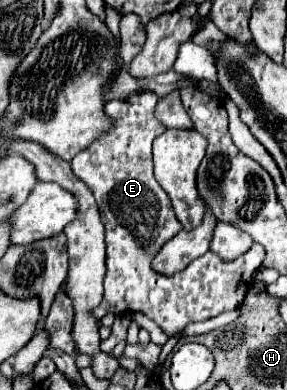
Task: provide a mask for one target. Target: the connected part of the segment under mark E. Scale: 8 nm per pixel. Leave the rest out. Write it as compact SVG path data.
M137 91L125 101L109 101L105 105L105 115L113 119L111 129L101 133L101 137L97 137L87 149L77 153L71 167L77 179L89 185L95 195L101 221L105 225L105 293L93 315L101 319L107 313L125 313L125 309L139 311L173 337L191 321L205 321L225 311L239 309L253 281L253 273L261 267L265 251L261 245L253 245L235 261L223 261L215 253L207 251L205 257L195 259L187 265L187 269L169 277L153 271L153 257L181 231L181 223L173 213L167 193L153 177L151 143L167 129L161 121L157 121L153 107L157 107L157 97L151 91Z

